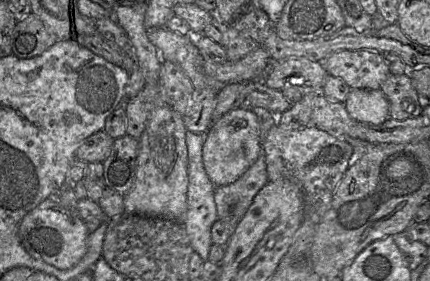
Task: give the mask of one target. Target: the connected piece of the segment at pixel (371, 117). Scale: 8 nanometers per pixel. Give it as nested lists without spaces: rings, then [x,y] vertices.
[[[350,88],[343,104],[357,122],[378,125],[389,119],[389,104],[380,89]]]

